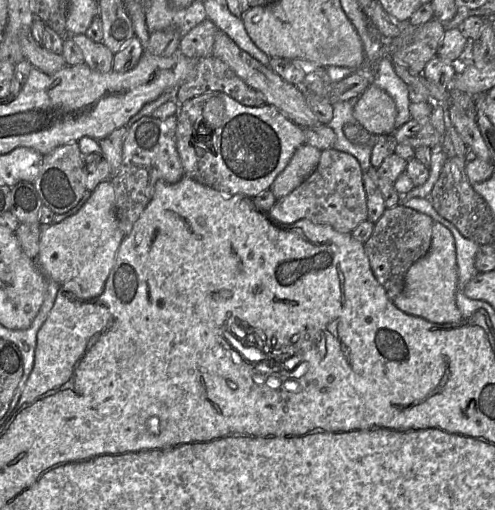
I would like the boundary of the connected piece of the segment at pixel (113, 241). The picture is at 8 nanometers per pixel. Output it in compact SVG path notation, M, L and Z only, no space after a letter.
M109 179L96 187L90 198L77 213L59 223L43 226L36 263L46 279L52 279L59 286L67 281L76 280L84 298L94 298L103 292L109 272L114 265L117 251L125 237L116 216L115 202L114 187L111 179Z

